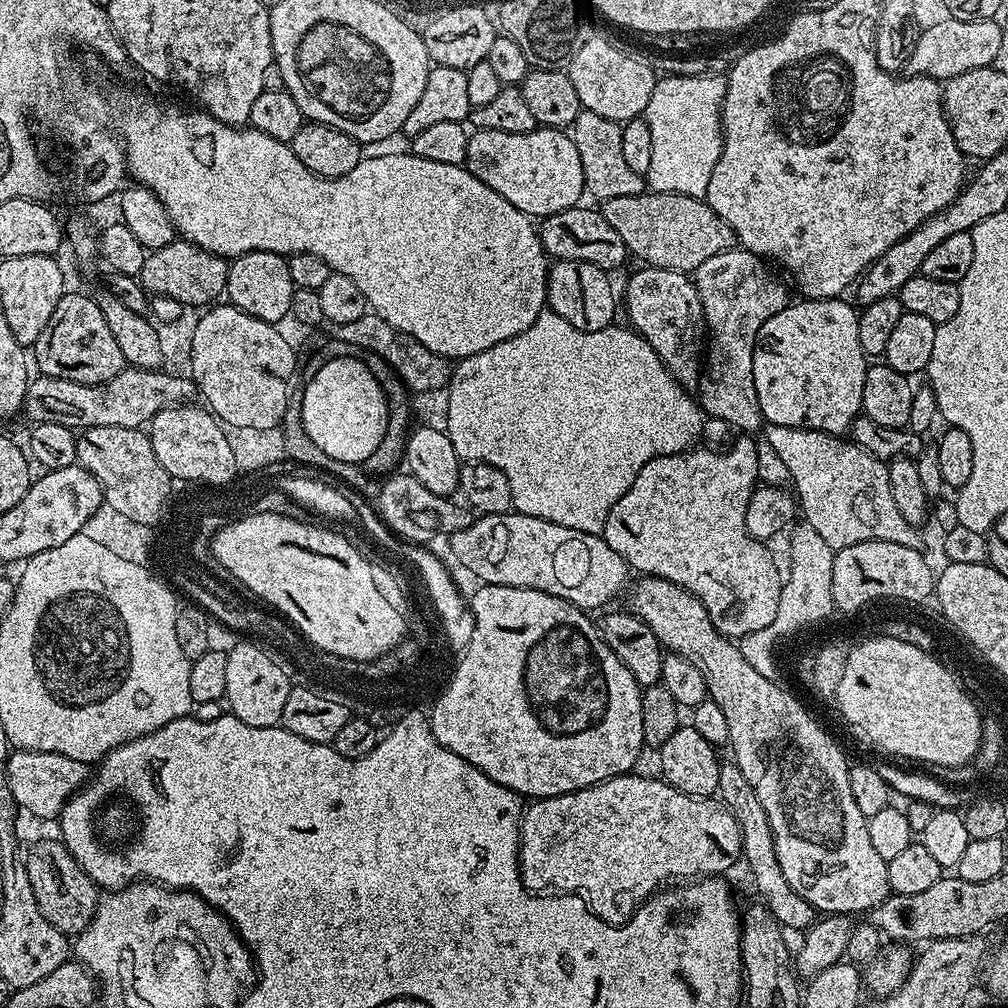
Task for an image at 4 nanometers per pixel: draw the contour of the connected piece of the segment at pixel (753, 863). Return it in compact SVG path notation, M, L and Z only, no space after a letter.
M734 762L721 763L717 795L724 805L728 806L733 816L737 818L742 838L742 858L745 859L752 874L754 884L762 896L764 906L770 909L782 928L787 931L805 931L816 920L816 911L805 899L790 890L789 883L782 877L781 867L778 866L777 856L773 852L773 834L770 830L769 819L759 801L754 788L746 781L741 768Z

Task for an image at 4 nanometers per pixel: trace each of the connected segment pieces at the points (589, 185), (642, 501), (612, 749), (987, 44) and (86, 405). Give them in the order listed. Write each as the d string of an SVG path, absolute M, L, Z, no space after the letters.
M581 110L578 118L574 118L570 125L570 135L578 149L578 159L582 162L584 190L589 197L592 195L597 202L603 202L645 191L645 177L634 174L634 170L630 170L630 165L622 155L622 127L617 121L602 118L602 114Z
M740 439L744 440L734 441L725 452L715 452L712 448L693 446L687 452L679 452L673 456L659 456L646 462L646 466L642 466L642 470L638 470L638 478L634 478L634 486L630 486L630 490L626 490L626 494L622 494L622 498L618 498L618 502L614 502L614 510L610 510L610 518L606 518L606 526L602 533L610 550L614 550L614 554L622 557L627 562L629 569L636 571L637 568L637 573L669 580L682 586L690 594L694 594L702 602L702 606L706 606L706 614L710 614L710 622L714 622L714 626L719 632L729 638L754 634L762 630L764 626L769 626L778 611L782 585L782 572L780 574L776 569L776 564L772 561L771 554L768 553L769 545L756 540L746 530L746 506L750 506L752 492L758 486L758 454L755 439Z
M481 584L478 594L470 597L470 607L474 620L473 638L468 648L462 652L460 661L455 661L450 672L450 679L443 685L442 693L436 705L430 711L430 727L434 738L442 746L446 746L458 758L466 758L470 766L478 766L486 778L514 790L522 798L543 798L545 796L561 796L574 790L589 788L591 784L600 784L615 776L622 776L633 771L640 751L646 745L642 734L642 689L640 683L622 666L618 654L606 646L600 636L599 627L591 620L589 613L582 608L575 608L562 598L554 598L554 594L546 594L542 590L530 590L518 586L498 586L497 584Z
M943 18L937 24L932 24L928 29L921 31L916 37L914 46L916 56L910 54L909 62L912 68L920 68L918 76L928 76L932 80L947 82L958 74L966 74L966 70L993 67L998 59L998 52L1006 43L1006 36L1000 29L1001 21L975 20L962 22L951 18Z
M126 366L114 378L110 378L101 384L79 384L53 376L37 375L29 383L24 399L23 415L32 419L33 425L40 423L57 423L75 430L97 428L98 426L126 426L127 428L143 429L153 420L163 408L179 408L193 403L198 393L196 384L191 375L177 375L169 370L157 370L155 368L134 368Z

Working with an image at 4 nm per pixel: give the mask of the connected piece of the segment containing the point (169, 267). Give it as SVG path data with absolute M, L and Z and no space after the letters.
M177 238L170 242L170 246L162 246L148 252L138 279L145 292L152 296L174 298L185 306L208 306L225 295L228 286L228 265L229 261L225 257L215 256L213 252L202 250L189 240Z

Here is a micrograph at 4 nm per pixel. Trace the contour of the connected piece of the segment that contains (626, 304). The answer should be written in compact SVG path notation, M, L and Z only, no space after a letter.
M640 266L622 292L622 308L628 311L627 323L662 358L666 370L683 388L695 389L702 377L702 349L706 327L702 300L693 277L687 272Z

